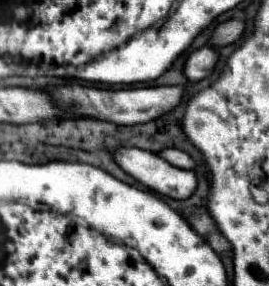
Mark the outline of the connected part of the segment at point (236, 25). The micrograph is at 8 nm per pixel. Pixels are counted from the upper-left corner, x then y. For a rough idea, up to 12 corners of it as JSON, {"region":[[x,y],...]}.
{"region":[[230,19],[214,31],[212,45],[222,47],[238,41],[244,21]]}

